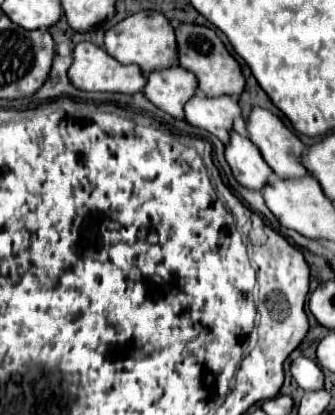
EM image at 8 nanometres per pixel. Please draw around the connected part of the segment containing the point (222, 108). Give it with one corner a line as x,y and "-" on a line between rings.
194,95
186,107
186,121
194,127
206,129
208,133
216,135
224,145
228,145
230,131
234,125
234,119
242,115
238,101
232,97
216,97
216,99
206,99
204,95

